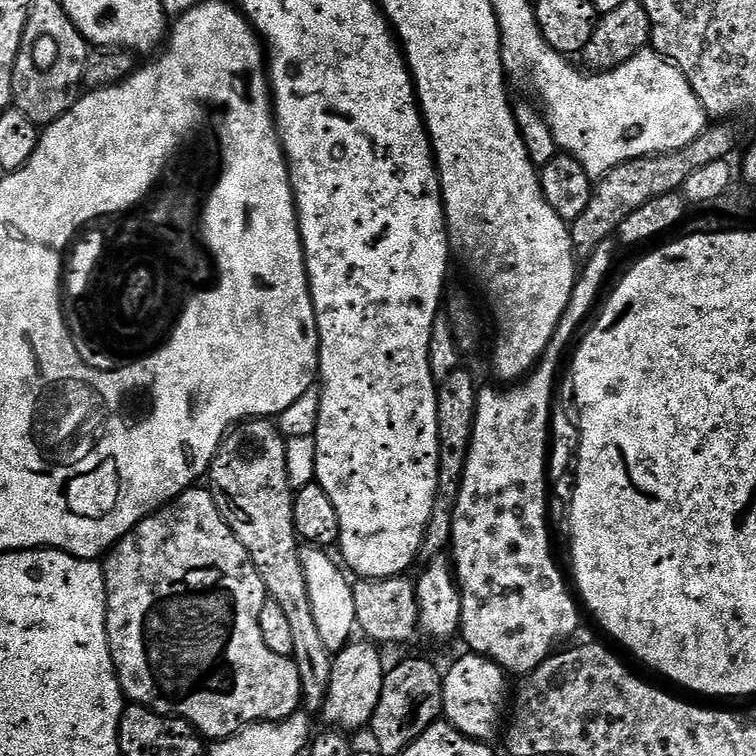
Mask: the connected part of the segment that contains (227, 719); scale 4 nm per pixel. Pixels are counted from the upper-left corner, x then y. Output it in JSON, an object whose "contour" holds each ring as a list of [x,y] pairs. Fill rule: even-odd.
{"contour":[[[200,487],[186,489],[181,496],[174,498],[169,504],[162,505],[157,512],[138,522],[138,526],[131,528],[120,541],[112,545],[103,557],[102,567],[108,595],[106,634],[112,651],[112,661],[116,667],[116,677],[120,680],[120,689],[125,697],[129,701],[143,704],[146,708],[152,708],[155,712],[161,712],[164,716],[179,716],[188,724],[192,724],[201,737],[215,742],[233,736],[249,724],[285,720],[287,716],[293,716],[298,711],[302,701],[296,664],[289,657],[271,652],[266,646],[266,641],[262,639],[261,628],[258,627],[258,614],[262,611],[266,599],[262,578],[242,542],[238,542],[238,538],[222,518],[211,491],[207,487]]]}

